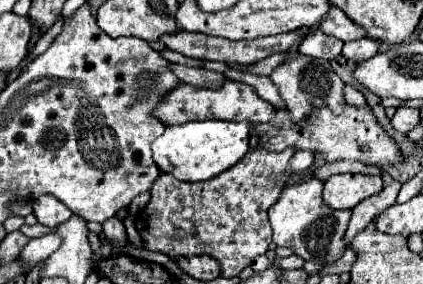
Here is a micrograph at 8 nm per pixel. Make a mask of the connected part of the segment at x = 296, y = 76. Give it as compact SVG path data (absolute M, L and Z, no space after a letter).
M291 52L291 58L283 66L279 66L269 78L279 88L279 94L283 96L283 100L287 102L287 110L289 110L291 120L295 124L305 120L305 116L309 116L309 112L313 112L313 108L329 106L333 112L341 112L341 108L345 106L345 98L343 98L345 84L333 72L333 68L327 60L303 56L299 52Z

